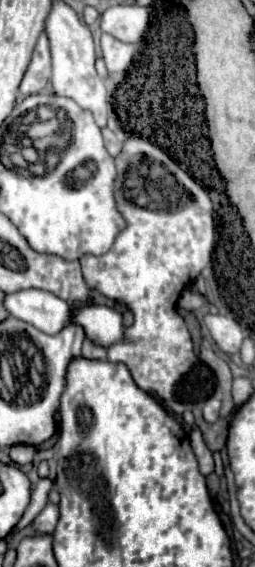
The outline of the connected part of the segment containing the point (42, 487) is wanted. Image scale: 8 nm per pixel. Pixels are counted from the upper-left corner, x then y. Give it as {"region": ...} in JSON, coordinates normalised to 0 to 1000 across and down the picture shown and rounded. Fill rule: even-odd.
{"region":[[[188,841],[157,845],[157,848],[133,855],[118,891],[110,891],[110,898],[94,901],[86,915],[71,919],[63,933],[86,933],[86,929],[102,929],[110,922],[125,922],[125,919],[141,915],[141,908],[180,894],[180,887],[188,887],[188,869],[196,869],[204,862],[212,862],[212,848],[204,848],[204,845],[188,845]]]}

